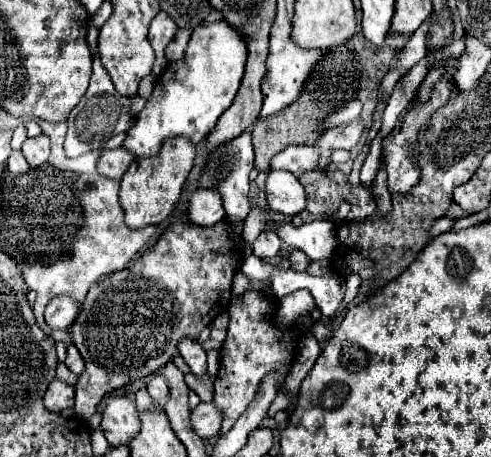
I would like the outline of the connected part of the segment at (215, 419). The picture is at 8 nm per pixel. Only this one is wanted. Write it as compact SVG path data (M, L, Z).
M200 401L200 405L192 411L192 427L202 439L210 439L220 433L222 411L216 407L214 401L210 403Z

